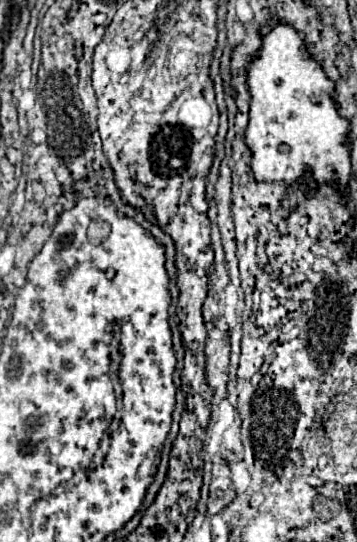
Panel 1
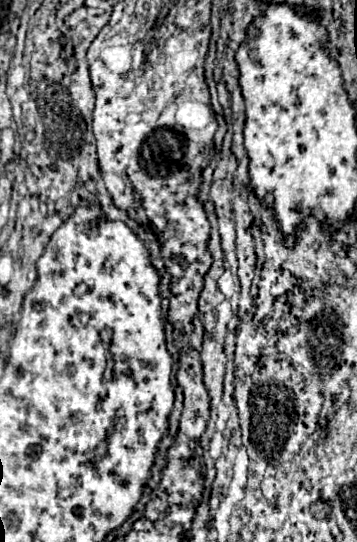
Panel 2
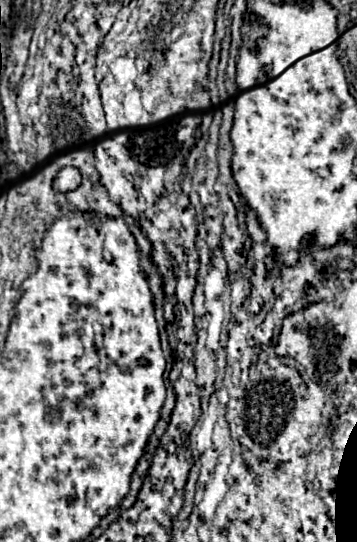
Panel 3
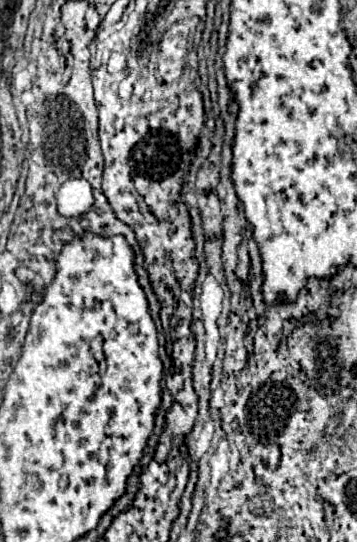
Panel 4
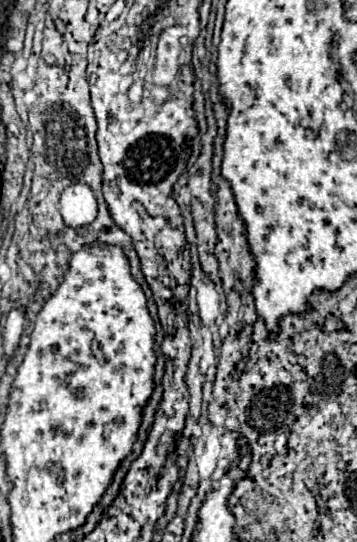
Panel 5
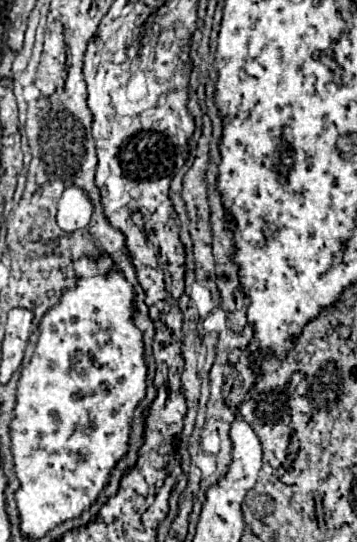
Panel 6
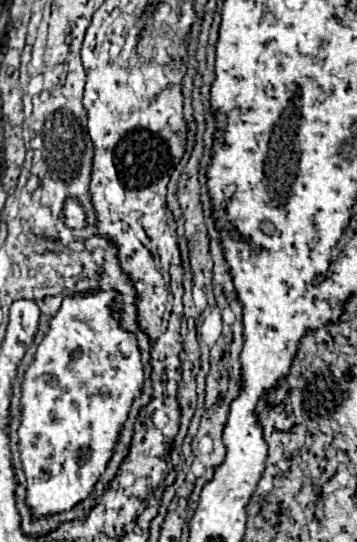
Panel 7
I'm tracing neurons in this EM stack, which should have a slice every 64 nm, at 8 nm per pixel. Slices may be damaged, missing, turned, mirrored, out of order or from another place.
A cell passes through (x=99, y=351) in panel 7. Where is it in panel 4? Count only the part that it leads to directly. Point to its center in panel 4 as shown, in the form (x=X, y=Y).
(x=67, y=438)

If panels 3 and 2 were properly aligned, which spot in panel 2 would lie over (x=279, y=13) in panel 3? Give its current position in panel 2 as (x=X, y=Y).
(x=273, y=2)

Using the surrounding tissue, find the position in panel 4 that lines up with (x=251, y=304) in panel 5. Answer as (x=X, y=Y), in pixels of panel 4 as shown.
(x=250, y=301)

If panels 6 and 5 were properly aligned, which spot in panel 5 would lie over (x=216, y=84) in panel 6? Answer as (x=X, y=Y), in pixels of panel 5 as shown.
(x=214, y=87)

